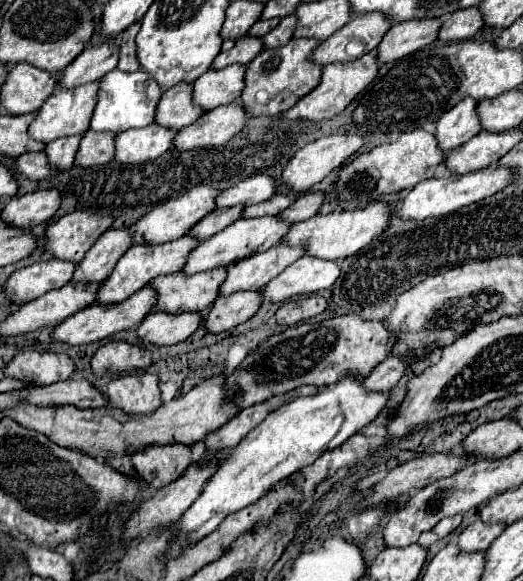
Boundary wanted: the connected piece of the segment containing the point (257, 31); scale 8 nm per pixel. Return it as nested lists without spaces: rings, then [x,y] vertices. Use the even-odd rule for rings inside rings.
[[[259,20],[251,30],[249,30],[249,36],[259,36],[263,38],[269,30],[273,30],[273,26],[277,24],[279,20]]]

